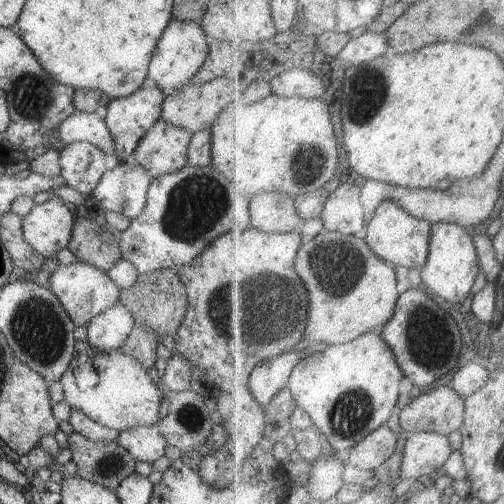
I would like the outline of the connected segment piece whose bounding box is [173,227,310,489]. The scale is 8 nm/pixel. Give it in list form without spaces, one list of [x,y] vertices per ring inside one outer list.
[[[253,227],[243,233],[226,233],[216,237],[192,262],[175,270],[185,286],[188,296],[188,312],[174,332],[174,342],[192,366],[208,372],[214,380],[218,396],[212,399],[216,422],[226,430],[226,442],[222,448],[210,452],[198,462],[198,476],[212,488],[221,489],[235,474],[248,472],[250,460],[256,448],[267,437],[267,410],[252,394],[251,378],[256,367],[292,352],[304,340],[310,316],[310,290],[304,278],[296,270],[296,260],[302,250],[304,236],[301,233],[267,233]]]

